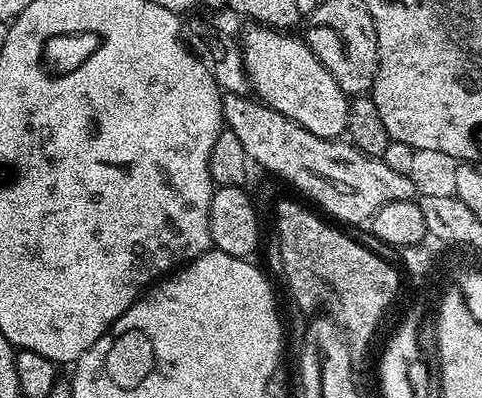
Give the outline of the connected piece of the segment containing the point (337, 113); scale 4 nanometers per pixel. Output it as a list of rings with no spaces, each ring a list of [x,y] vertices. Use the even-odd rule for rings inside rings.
[[[251,25],[248,28],[248,31],[241,35],[241,46],[243,64],[247,70],[247,81],[253,91],[256,91],[254,94],[277,113],[281,113],[297,125],[309,129],[309,133],[322,139],[340,138],[347,129],[349,96],[343,92],[341,85],[337,85],[337,81],[333,81],[333,73],[329,73],[329,69],[325,69],[325,65],[321,65],[321,61],[317,61],[311,46],[300,36],[298,39],[295,33],[286,33],[274,27],[262,25]]]

